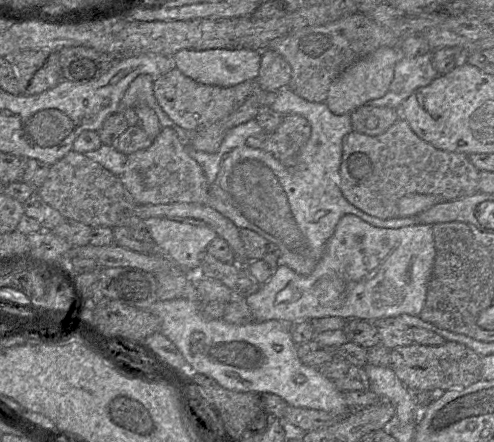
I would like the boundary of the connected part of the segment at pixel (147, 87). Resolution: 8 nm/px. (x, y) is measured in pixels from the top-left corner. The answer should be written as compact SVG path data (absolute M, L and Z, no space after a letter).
M151 75L136 77L125 91L119 111L123 112L124 109L134 107L136 104L148 106L156 113L161 127L174 129L179 138L188 146L191 132L177 126L159 106L153 91L154 79Z

